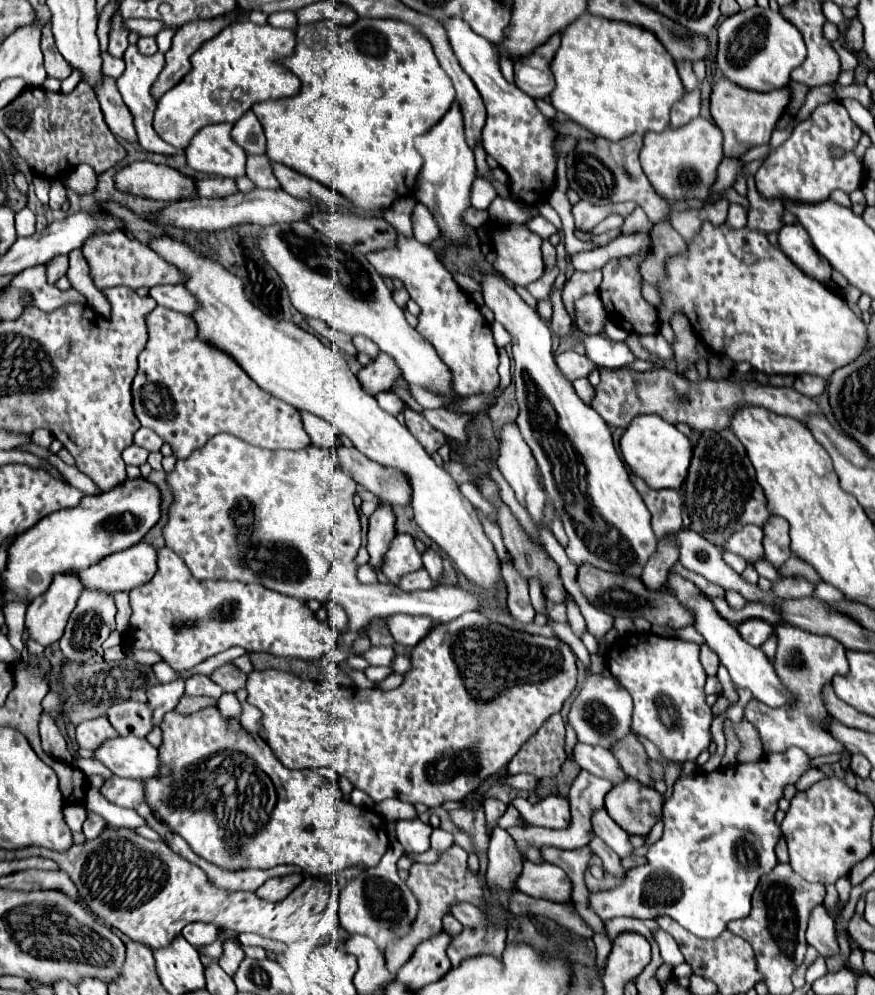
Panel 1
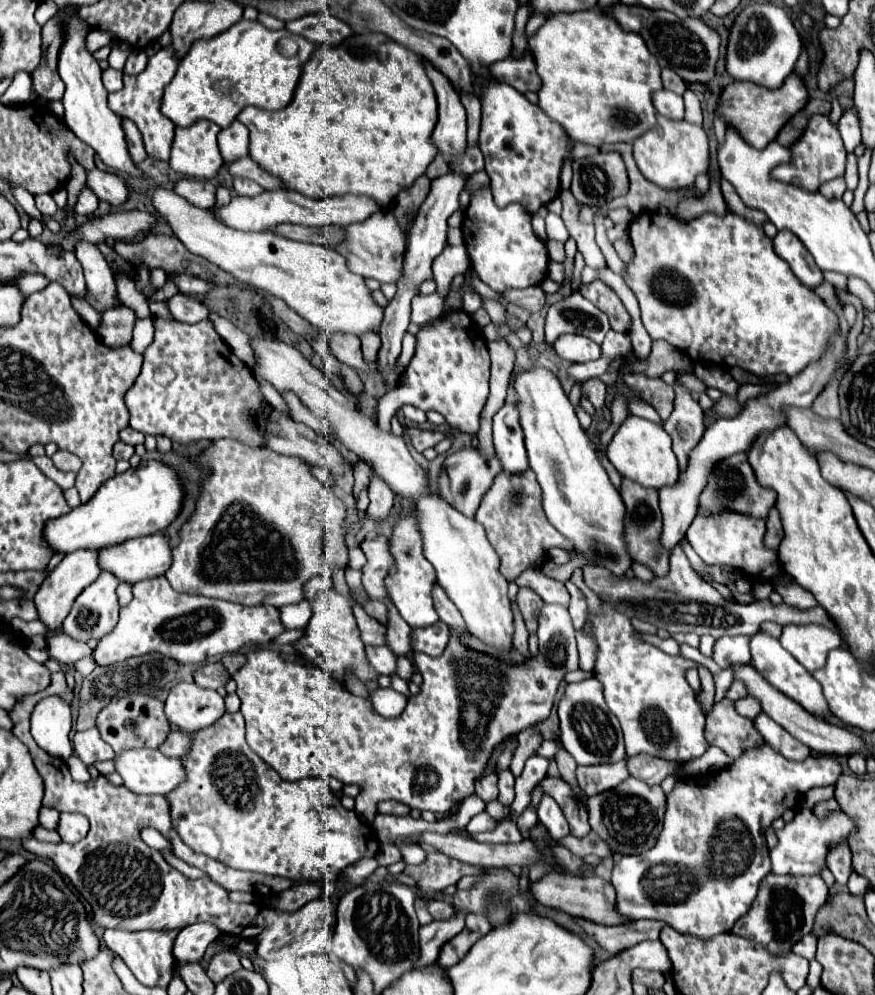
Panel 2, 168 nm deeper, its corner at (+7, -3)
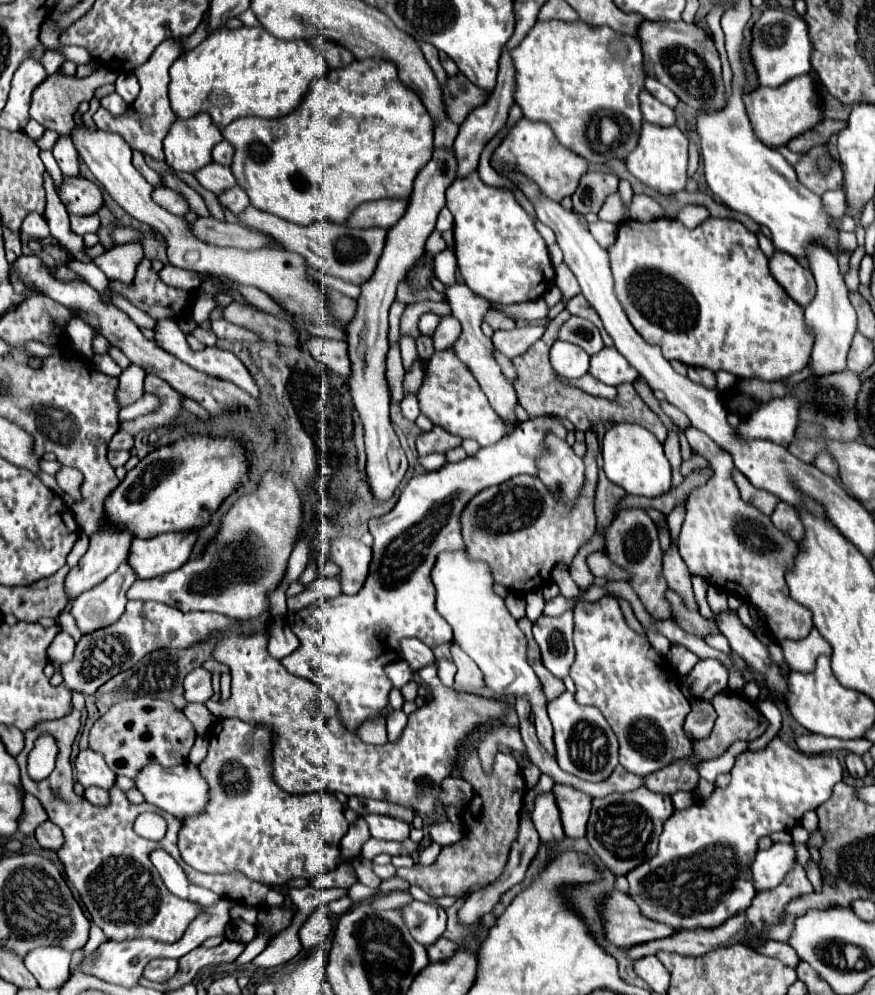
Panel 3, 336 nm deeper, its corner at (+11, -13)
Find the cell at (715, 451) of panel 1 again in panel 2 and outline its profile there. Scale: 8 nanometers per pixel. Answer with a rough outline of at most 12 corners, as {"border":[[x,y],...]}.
{"border":[[745,457],[721,461],[699,507],[767,519],[775,491]]}

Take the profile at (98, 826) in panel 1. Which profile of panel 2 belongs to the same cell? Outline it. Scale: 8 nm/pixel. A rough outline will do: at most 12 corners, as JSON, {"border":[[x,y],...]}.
{"border":[[61,813],[57,833],[65,843],[81,841],[89,821],[77,813]]}

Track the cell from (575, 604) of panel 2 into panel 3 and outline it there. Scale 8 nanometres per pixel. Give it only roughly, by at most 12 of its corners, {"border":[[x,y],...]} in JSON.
{"border":[[595,457],[573,511],[533,475],[483,489],[461,515],[469,557],[521,593],[593,539]]}

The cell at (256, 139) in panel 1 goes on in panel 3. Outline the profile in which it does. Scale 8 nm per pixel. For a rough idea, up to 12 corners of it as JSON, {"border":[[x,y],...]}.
{"border":[[221,141],[213,149],[213,161],[231,165],[235,147]]}

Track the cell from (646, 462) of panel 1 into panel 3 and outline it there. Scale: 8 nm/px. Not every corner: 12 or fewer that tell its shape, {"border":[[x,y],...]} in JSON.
{"border":[[615,423],[601,439],[603,469],[629,495],[671,489],[653,433]]}

